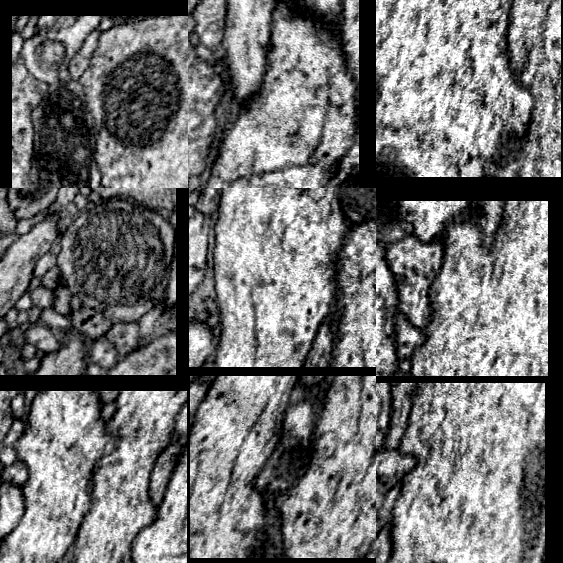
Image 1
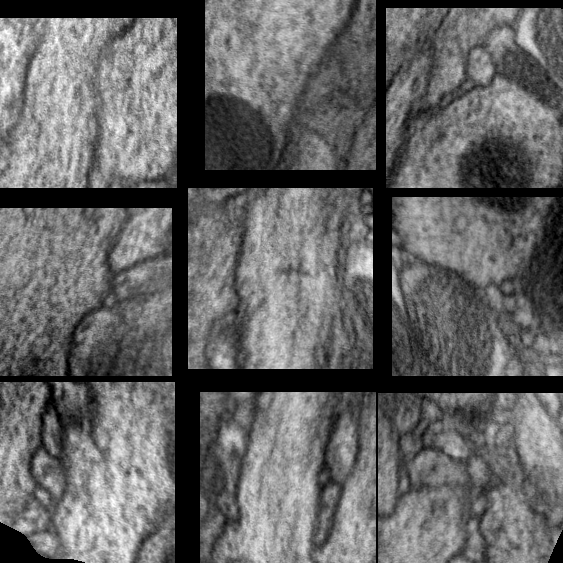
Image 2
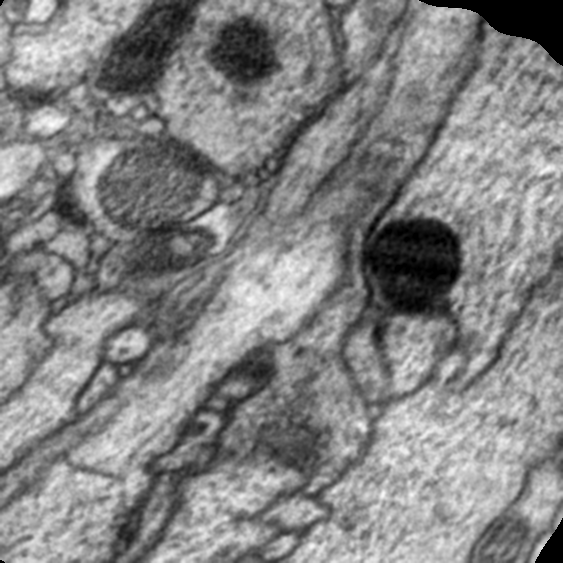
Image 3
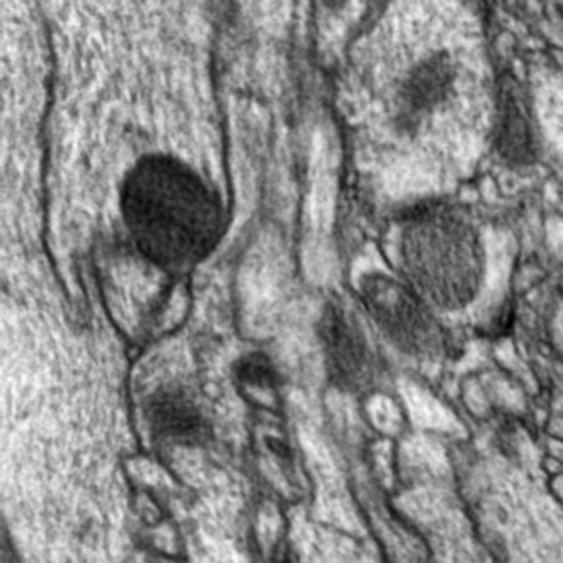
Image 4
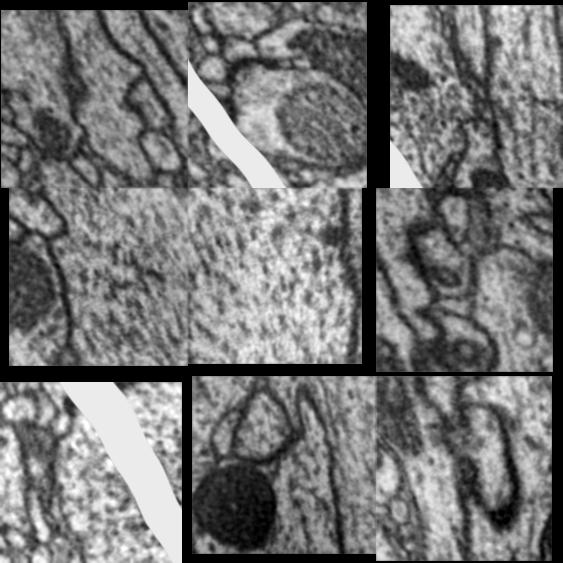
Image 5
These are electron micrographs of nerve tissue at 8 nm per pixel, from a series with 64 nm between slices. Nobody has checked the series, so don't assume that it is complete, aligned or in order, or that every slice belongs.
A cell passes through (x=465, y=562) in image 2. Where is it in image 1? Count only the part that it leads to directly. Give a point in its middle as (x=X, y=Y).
(x=16, y=475)

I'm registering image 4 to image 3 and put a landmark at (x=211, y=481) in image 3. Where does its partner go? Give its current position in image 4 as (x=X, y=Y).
(x=234, y=477)

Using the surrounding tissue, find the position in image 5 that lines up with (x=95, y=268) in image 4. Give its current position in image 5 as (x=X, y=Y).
(x=293, y=444)

